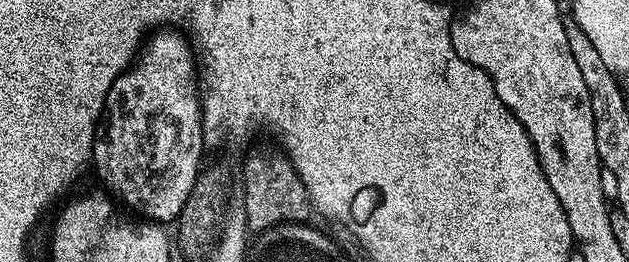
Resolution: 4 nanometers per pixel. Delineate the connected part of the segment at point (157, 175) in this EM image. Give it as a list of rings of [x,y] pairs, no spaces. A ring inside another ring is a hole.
[[[155,31],[139,51],[136,63],[118,76],[108,90],[100,131],[94,137],[92,168],[98,171],[99,178],[106,183],[105,191],[115,201],[123,200],[131,208],[131,213],[139,212],[134,214],[147,221],[170,226],[170,223],[173,225],[179,219],[185,204],[189,202],[199,172],[204,168],[202,140],[200,64],[195,49],[181,31]]]

